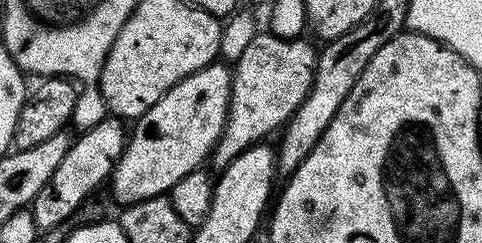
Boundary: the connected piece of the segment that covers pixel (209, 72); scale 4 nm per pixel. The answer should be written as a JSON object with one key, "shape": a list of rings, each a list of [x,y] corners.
{"shape":[[[215,62],[188,74],[188,78],[181,80],[172,90],[156,102],[144,115],[137,117],[138,124],[129,133],[126,149],[122,152],[118,165],[114,168],[114,175],[108,181],[108,188],[114,191],[114,196],[119,200],[119,205],[135,204],[153,196],[165,196],[171,188],[184,178],[184,174],[194,172],[203,167],[207,162],[206,155],[215,151],[218,139],[226,125],[226,111],[230,108],[230,81],[232,72],[222,62]]]}

